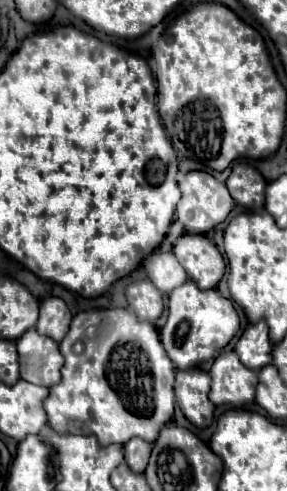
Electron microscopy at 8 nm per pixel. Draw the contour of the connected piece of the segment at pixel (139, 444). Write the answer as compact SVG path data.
M133 437L129 443L125 443L125 461L131 467L131 471L143 473L147 467L149 455L151 455L151 443L139 437Z

